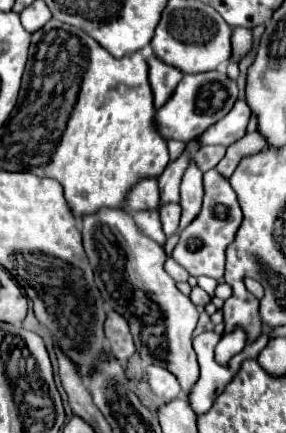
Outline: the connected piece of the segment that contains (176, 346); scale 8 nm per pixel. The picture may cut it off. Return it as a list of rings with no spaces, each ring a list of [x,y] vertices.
[[[99,208],[97,214],[89,214],[81,218],[83,222],[83,246],[89,258],[91,268],[95,270],[95,284],[101,290],[105,302],[117,312],[121,314],[131,330],[135,348],[143,360],[143,364],[159,364],[163,368],[167,368],[181,384],[181,394],[185,396],[189,392],[189,388],[195,384],[197,380],[197,358],[195,352],[191,348],[191,334],[197,326],[197,308],[195,304],[189,300],[189,296],[185,296],[177,286],[175,280],[165,272],[163,264],[165,264],[165,250],[161,244],[157,244],[155,240],[151,240],[149,236],[145,236],[139,226],[135,224],[133,216],[125,210],[125,208]]]

